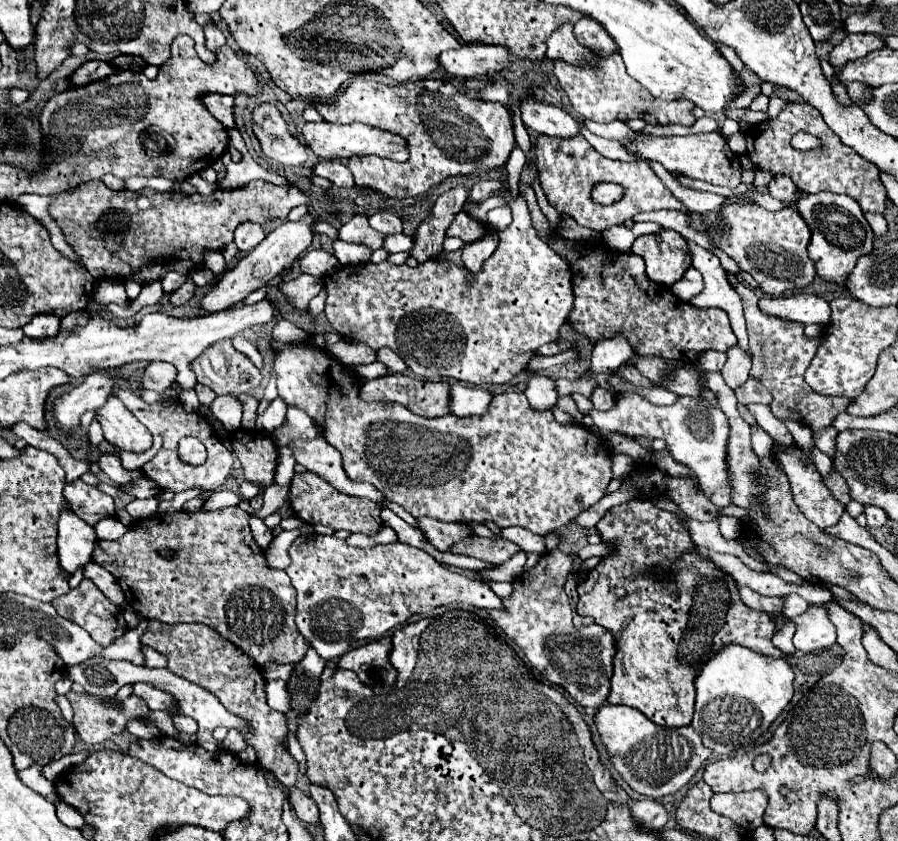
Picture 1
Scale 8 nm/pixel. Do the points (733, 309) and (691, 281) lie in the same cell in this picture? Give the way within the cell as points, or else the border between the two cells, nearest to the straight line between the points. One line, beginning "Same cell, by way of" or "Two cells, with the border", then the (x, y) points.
Two cells, with the border (689, 302), (704, 289), (703, 276), (697, 269), (691, 266)

